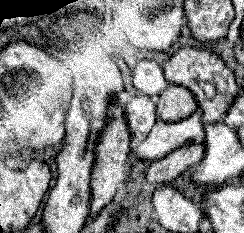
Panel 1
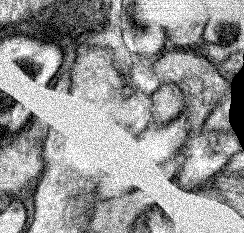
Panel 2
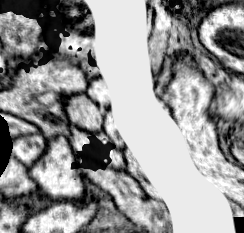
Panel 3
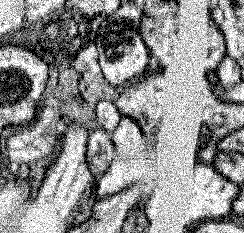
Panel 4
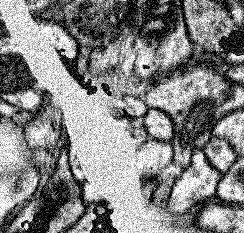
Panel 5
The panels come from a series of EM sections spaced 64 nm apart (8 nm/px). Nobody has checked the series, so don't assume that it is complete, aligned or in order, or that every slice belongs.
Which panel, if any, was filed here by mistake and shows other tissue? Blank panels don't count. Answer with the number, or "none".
none

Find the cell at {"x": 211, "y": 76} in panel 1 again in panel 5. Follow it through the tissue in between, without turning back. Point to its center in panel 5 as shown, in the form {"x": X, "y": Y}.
{"x": 191, "y": 101}

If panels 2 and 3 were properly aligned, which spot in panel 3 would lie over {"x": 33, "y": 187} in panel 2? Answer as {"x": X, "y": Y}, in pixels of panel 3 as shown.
{"x": 220, "y": 129}

